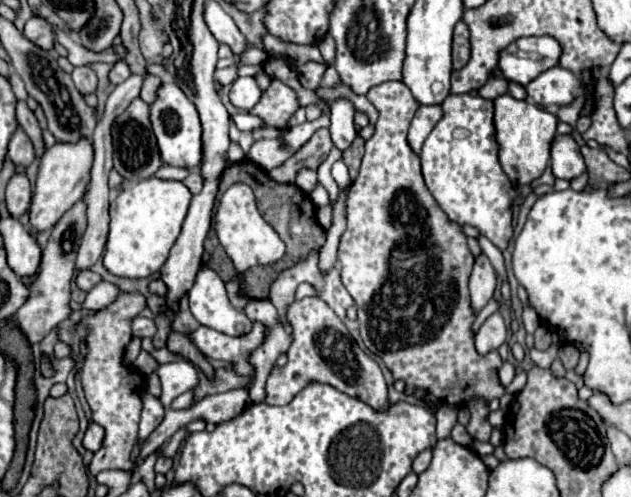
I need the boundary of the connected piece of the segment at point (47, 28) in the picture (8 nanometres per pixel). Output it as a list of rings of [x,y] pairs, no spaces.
[[[33,16],[31,20],[27,20],[25,30],[23,30],[25,38],[31,40],[33,44],[37,44],[43,50],[51,50],[55,44],[55,30],[49,22],[45,22],[39,16]]]

